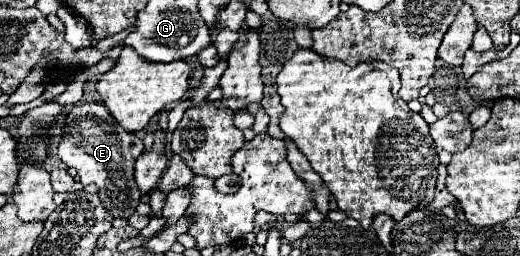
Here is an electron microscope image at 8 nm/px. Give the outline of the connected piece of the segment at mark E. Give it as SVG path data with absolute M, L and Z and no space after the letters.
M79 102L69 108L69 114L65 118L63 136L59 138L59 158L77 170L77 176L83 186L97 184L101 204L111 212L113 218L129 218L135 214L137 206L141 204L143 194L137 188L137 182L133 178L135 172L135 160L145 150L143 140L123 130L115 118L107 112L103 104L97 102Z

